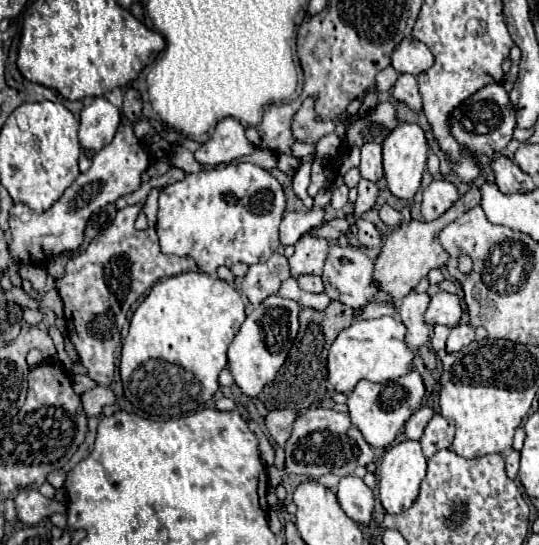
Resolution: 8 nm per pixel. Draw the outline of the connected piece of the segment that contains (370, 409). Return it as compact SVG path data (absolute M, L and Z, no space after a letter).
M413 369L399 381L387 381L387 383L371 383L371 381L359 381L359 385L349 395L347 407L351 415L351 423L363 433L365 441L369 445L375 445L377 449L385 449L393 443L393 439L403 429L405 421L413 415L411 407L421 407L423 397L427 389L421 379L421 375Z

